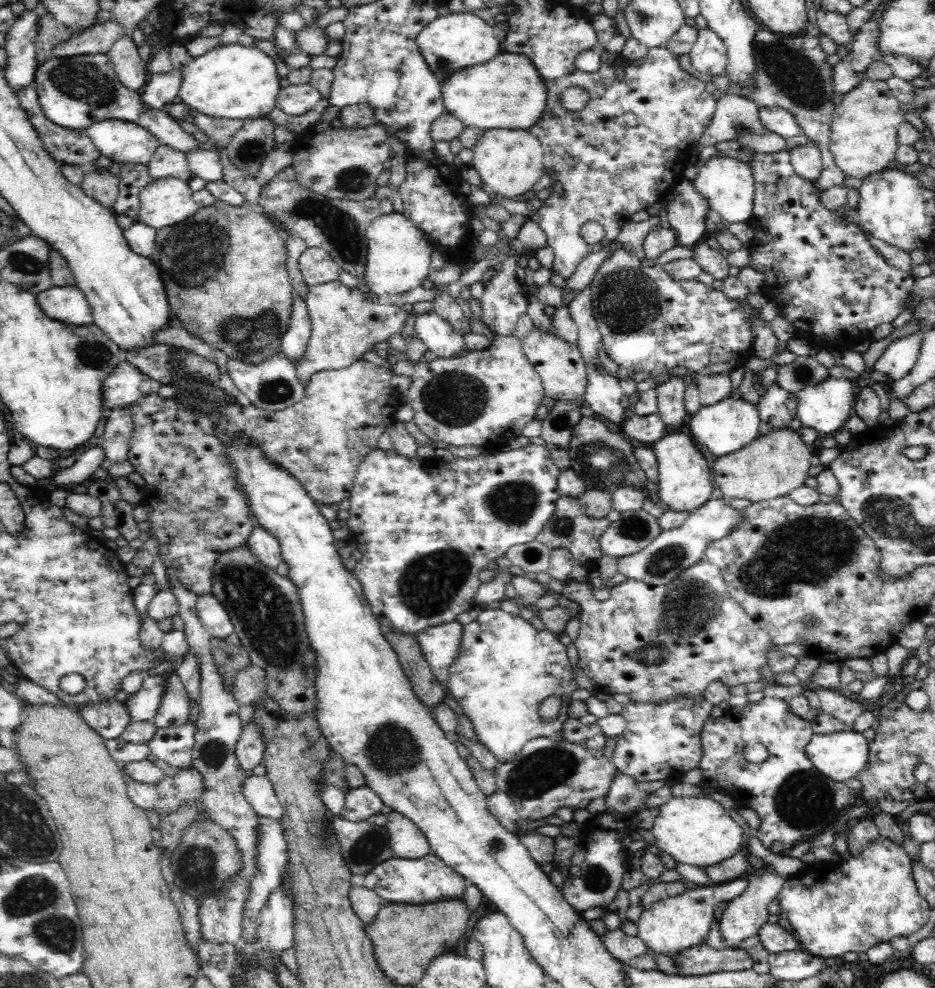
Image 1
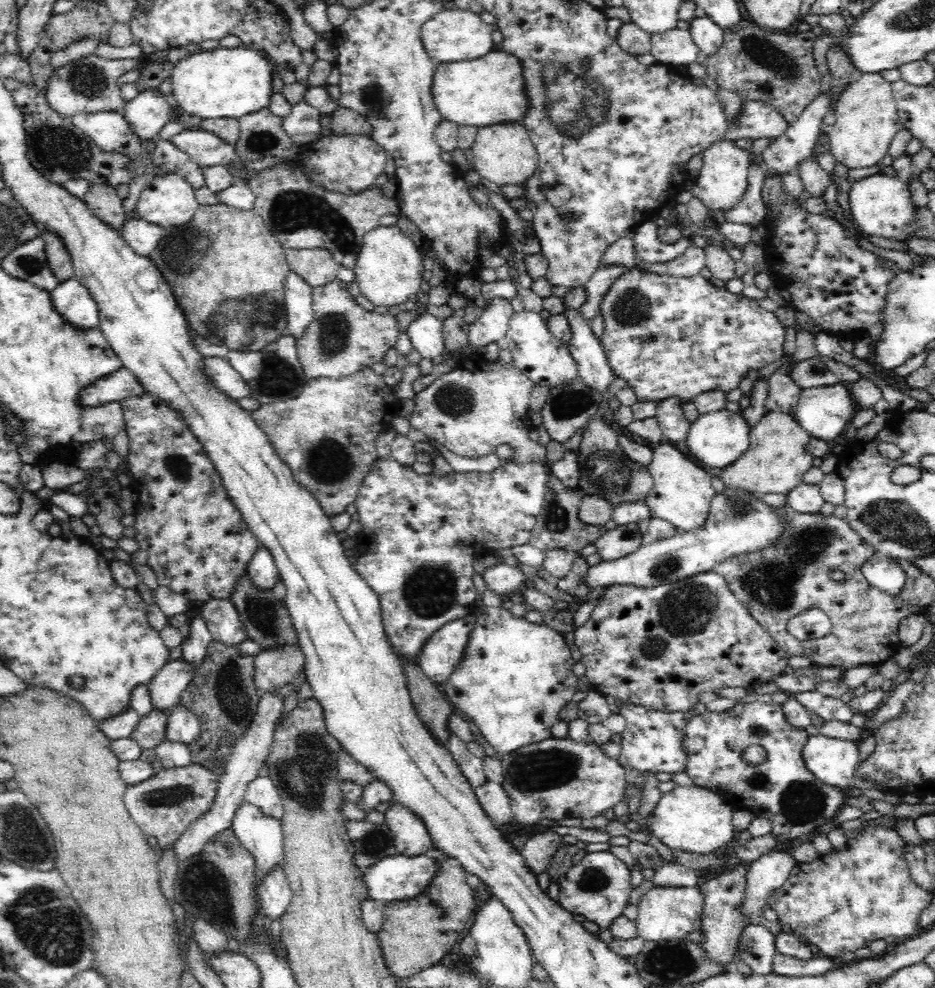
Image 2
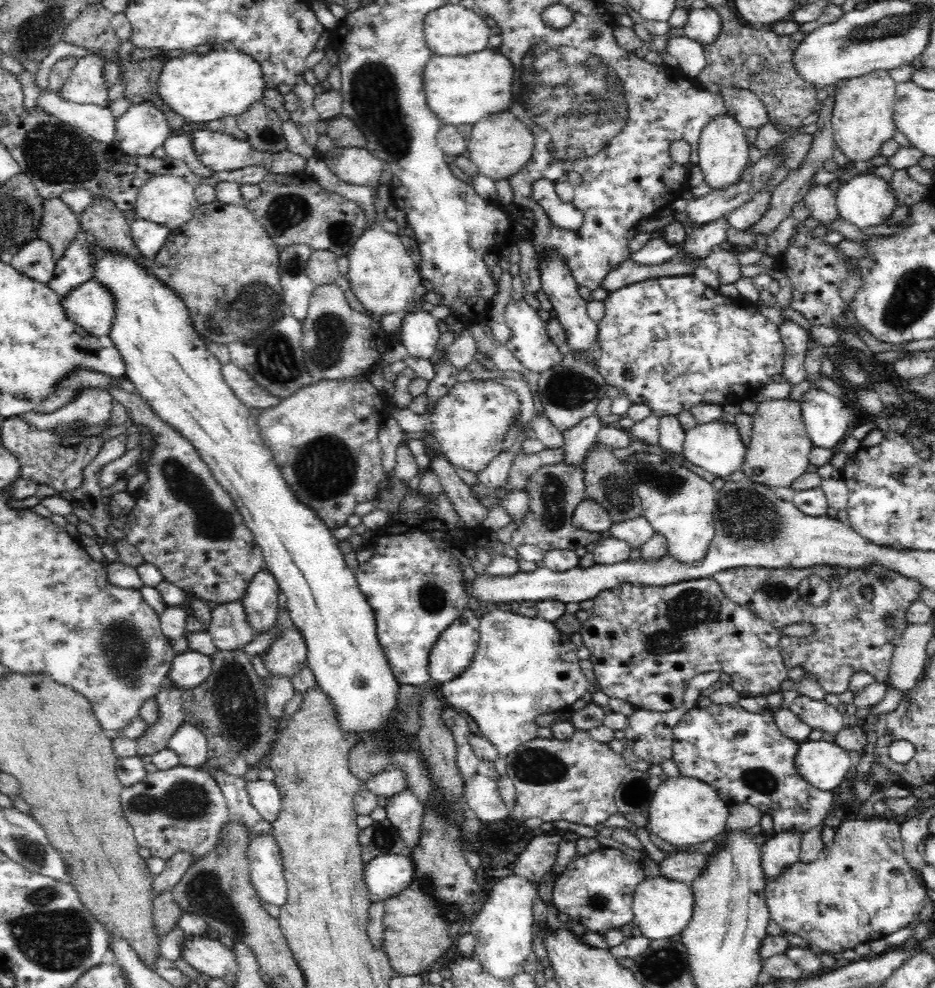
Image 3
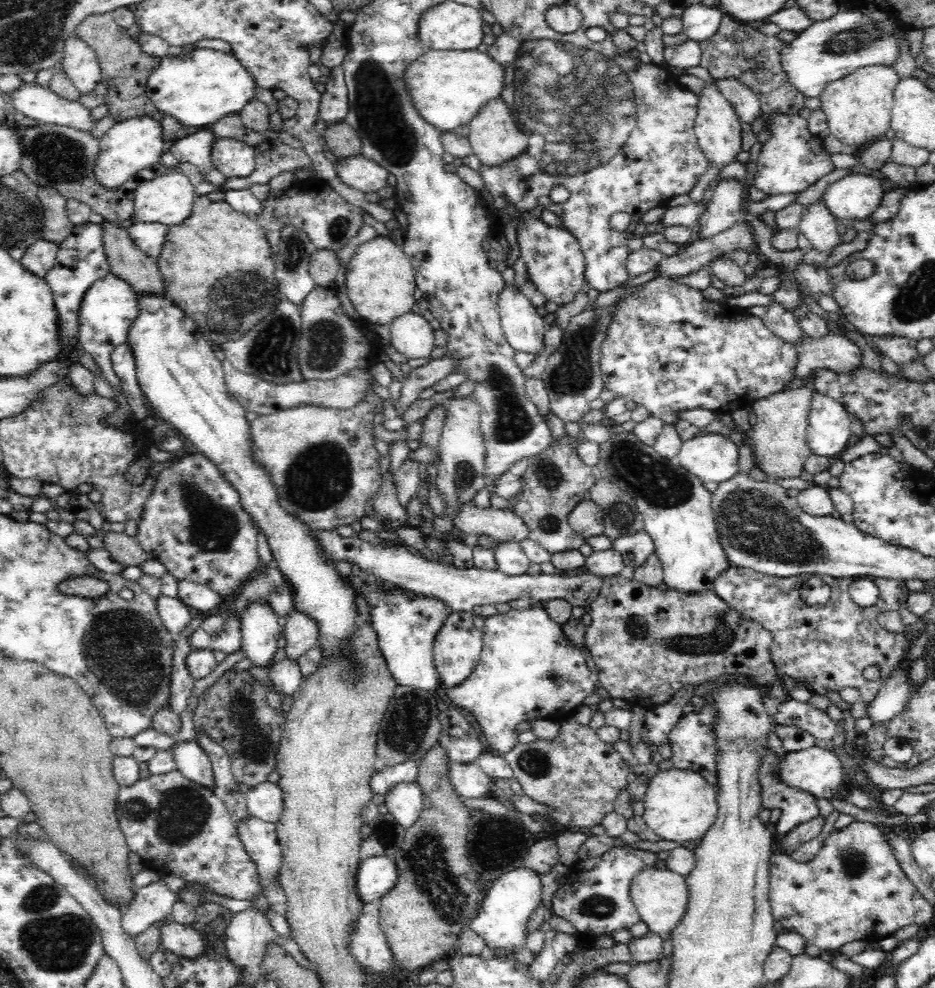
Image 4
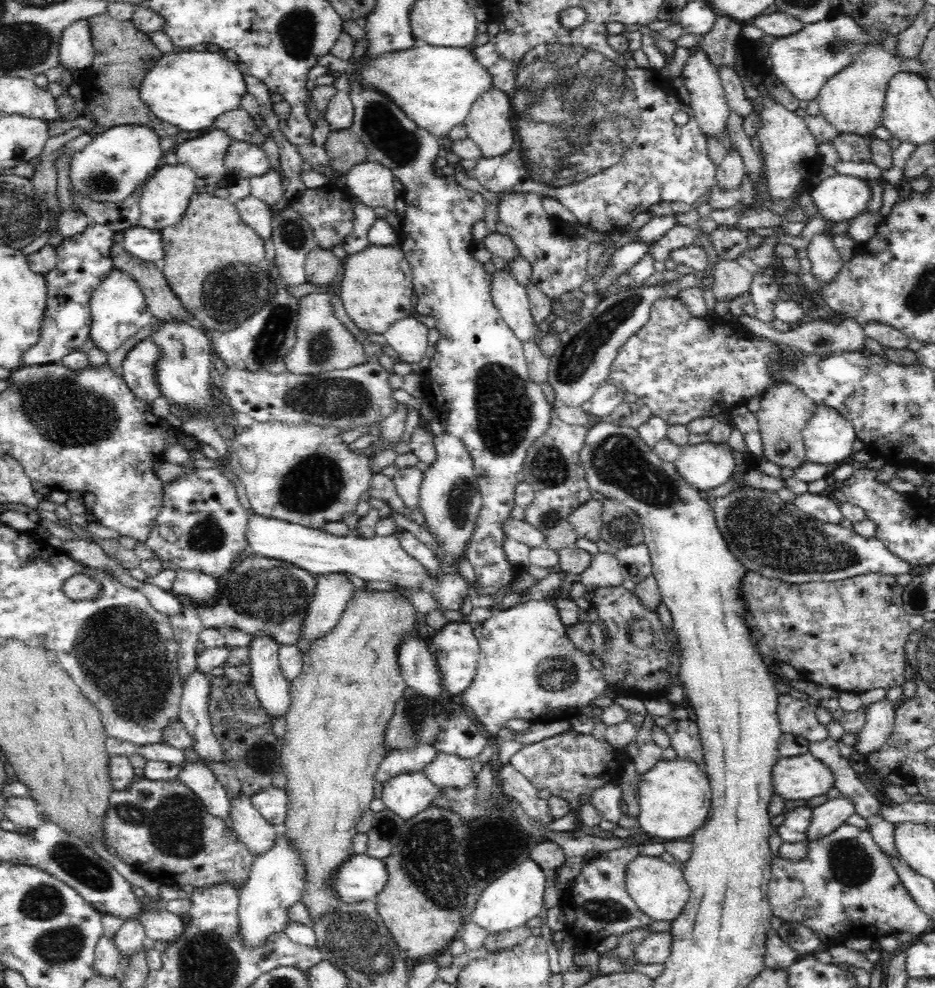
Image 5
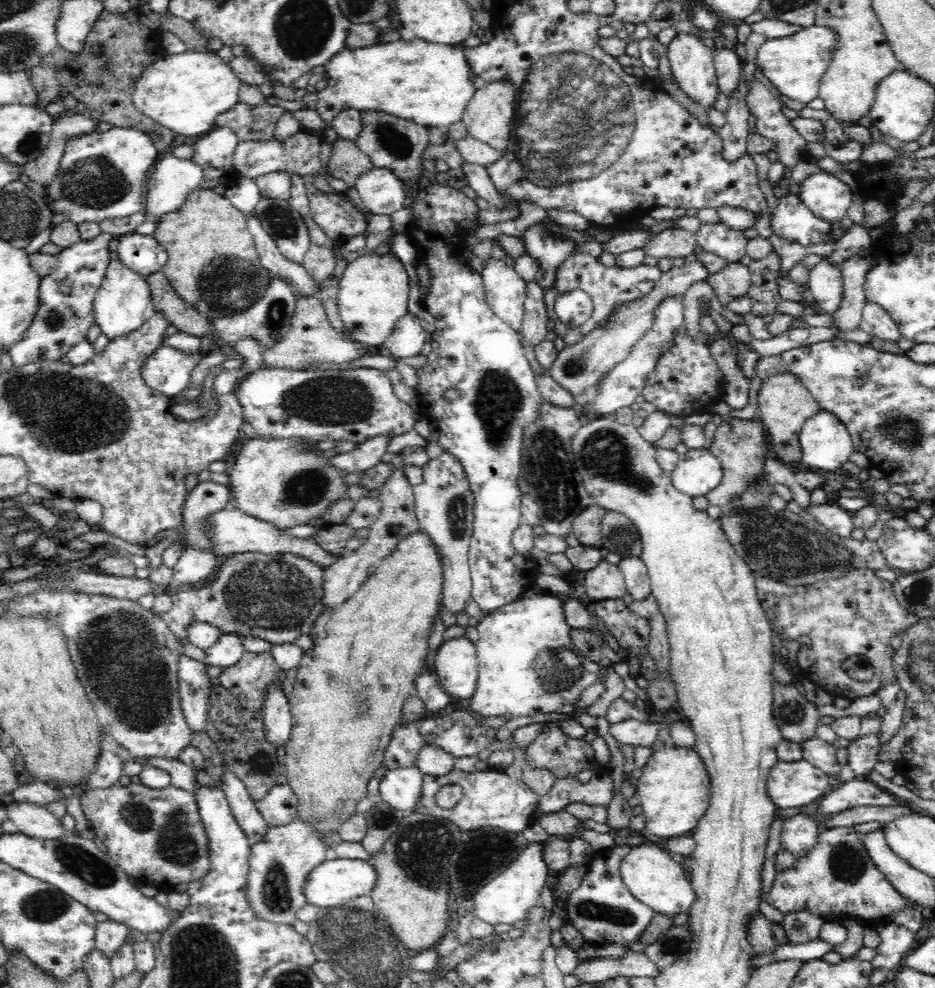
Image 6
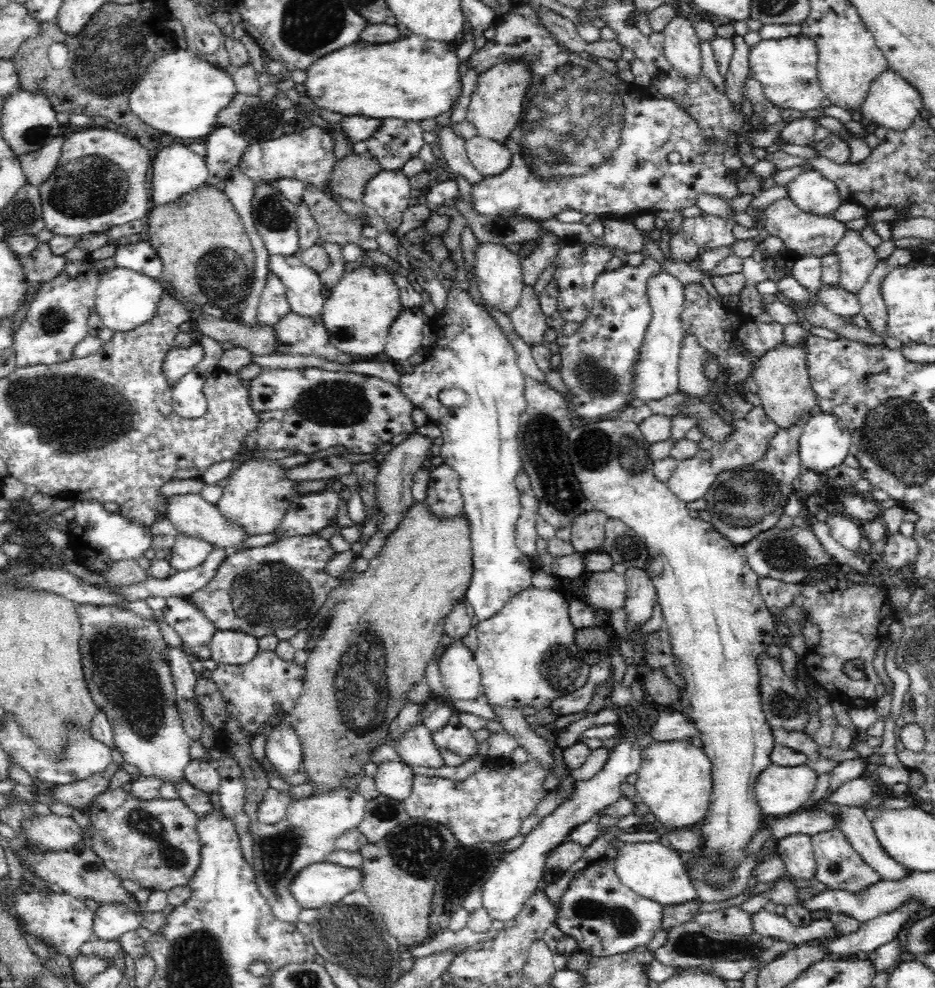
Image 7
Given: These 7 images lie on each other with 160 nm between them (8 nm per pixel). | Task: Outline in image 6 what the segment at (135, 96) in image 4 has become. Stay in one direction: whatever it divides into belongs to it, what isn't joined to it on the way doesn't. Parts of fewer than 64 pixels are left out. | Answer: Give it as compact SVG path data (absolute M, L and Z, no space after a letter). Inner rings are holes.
M133 8L123 13L103 9L87 34L82 50L72 54L54 46L52 54L42 56L42 62L28 66L26 72L42 106L53 101L61 104L65 96L72 94L79 102L80 109L97 123L128 126L152 136L156 144L160 142L162 156L166 150L170 150L174 132L162 130L162 126L150 122L150 118L142 118L142 114L138 114L139 110L134 106L132 94L142 71L167 53L161 45L163 34L160 28L147 28L141 24Z

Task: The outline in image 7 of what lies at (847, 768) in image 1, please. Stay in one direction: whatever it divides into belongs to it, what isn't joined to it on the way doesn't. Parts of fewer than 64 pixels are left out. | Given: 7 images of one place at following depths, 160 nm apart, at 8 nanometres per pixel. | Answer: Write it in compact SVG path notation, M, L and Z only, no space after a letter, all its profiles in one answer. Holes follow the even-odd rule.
M771 764L754 782L760 813L780 816L803 809L818 782L818 775L808 765L795 767Z

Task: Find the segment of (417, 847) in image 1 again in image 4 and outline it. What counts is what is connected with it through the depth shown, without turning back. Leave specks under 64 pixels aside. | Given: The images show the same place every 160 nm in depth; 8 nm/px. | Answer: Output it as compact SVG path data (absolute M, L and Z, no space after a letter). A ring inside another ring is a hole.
M401 782L390 789L386 795L385 805L389 814L404 829L411 828L423 810L424 793L422 787L414 782Z

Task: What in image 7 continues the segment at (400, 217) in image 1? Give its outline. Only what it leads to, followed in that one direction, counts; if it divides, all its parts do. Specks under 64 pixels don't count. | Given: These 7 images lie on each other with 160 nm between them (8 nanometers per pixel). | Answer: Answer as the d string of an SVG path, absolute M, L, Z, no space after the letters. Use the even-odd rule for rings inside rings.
M372 263L369 267L366 264L360 265L351 272L343 274L329 297L325 298L321 316L330 345L338 349L340 353L350 354L358 361L359 357L364 358L365 361L374 360L376 356L384 352L391 324L399 316L399 311L403 309L402 301L400 301L400 291L394 285L394 277L390 275L390 271L378 268Z

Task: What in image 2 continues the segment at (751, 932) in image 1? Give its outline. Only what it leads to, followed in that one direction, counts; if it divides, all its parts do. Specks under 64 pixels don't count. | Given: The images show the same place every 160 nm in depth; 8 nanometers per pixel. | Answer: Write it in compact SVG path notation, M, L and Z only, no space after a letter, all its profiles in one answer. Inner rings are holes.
M771 850L754 862L748 863L746 872L746 890L743 900L743 914L752 925L762 925L774 936L782 932L777 921L768 922L764 910L768 907L768 898L780 889L794 870L798 862L792 852Z

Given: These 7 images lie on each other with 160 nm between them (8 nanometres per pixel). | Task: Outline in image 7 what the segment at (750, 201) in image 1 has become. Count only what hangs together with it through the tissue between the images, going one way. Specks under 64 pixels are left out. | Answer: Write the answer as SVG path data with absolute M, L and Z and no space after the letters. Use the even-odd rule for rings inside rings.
M674 15L663 27L665 44L663 53L674 70L690 75L692 79L702 74L702 55L700 38L693 25L694 20Z

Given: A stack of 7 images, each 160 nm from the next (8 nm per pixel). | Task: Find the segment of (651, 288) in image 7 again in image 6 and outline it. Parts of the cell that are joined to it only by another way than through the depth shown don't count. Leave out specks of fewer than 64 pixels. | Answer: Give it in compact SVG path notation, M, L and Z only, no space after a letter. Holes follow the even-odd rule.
M670 296L670 298L664 298L660 302L660 306L656 308L653 328L641 340L638 340L637 344L632 346L630 355L623 362L620 362L620 365L608 372L608 376L602 382L601 392L591 402L594 413L598 416L611 416L619 408L630 407L636 402L636 398L644 390L647 374L656 370L658 358L666 350L673 348L674 336L676 336L678 328L684 323L684 309L682 296Z

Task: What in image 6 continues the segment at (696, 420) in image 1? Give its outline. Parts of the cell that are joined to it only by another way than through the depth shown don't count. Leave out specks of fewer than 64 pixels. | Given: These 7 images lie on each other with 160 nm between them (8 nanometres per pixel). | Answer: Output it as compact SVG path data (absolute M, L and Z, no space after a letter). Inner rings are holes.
M705 448L689 449L671 473L674 488L692 498L705 496L721 483L722 478L721 464Z

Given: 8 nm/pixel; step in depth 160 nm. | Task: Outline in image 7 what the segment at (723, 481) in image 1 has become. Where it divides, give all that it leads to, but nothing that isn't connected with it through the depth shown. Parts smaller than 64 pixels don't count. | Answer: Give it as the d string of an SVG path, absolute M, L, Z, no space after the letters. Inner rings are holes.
M805 342L779 343L759 358L757 366L753 375L758 384L757 395L761 407L779 427L790 427L798 422L800 415L816 407L816 394L809 375L809 348Z

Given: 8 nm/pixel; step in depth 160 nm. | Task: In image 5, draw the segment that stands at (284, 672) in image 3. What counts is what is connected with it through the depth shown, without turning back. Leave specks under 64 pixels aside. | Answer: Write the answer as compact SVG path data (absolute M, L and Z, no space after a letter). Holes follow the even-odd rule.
M340 572L316 577L314 596L306 607L299 640L311 643L316 638L322 638L338 624L357 589L346 575Z

